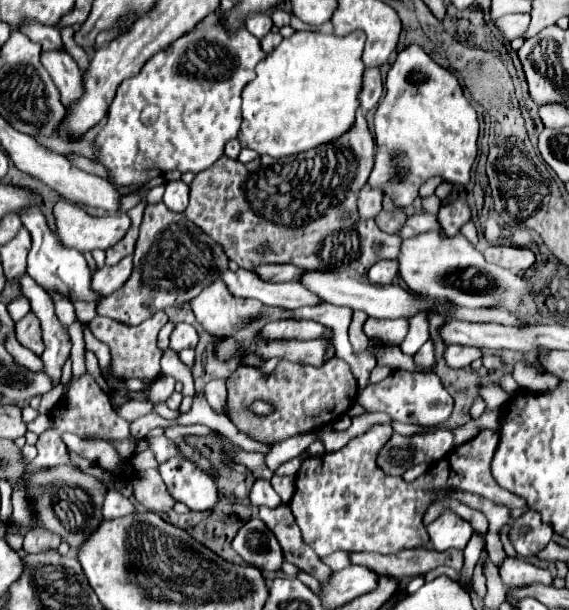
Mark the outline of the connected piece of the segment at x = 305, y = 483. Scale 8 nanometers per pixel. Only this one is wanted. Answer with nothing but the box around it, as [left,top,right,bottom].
[290,424,524,556]

